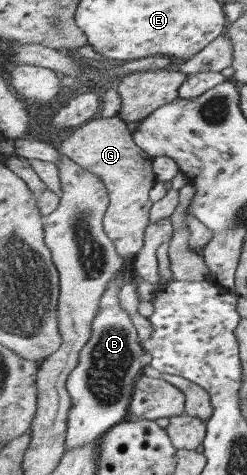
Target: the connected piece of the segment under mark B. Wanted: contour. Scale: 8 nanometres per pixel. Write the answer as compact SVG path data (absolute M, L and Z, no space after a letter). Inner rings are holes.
M117 272L103 290L98 312L91 322L89 339L80 349L76 367L69 372L66 379L70 409L66 417L65 450L87 445L112 425L118 424L128 411L134 381L141 374L139 357L144 350L137 342L135 328L129 316L117 301L119 288L128 280L123 273Z

